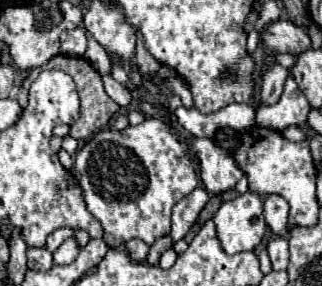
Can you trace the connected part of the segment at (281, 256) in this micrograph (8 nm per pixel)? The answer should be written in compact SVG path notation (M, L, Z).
M278 236L278 238L270 240L266 250L268 250L268 256L270 256L272 268L274 270L286 270L286 266L288 266L288 240Z

